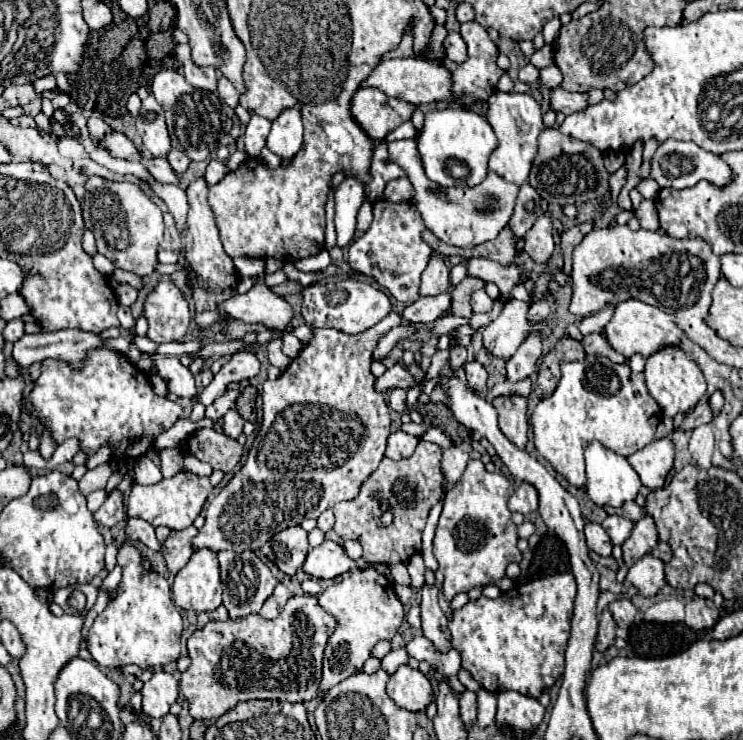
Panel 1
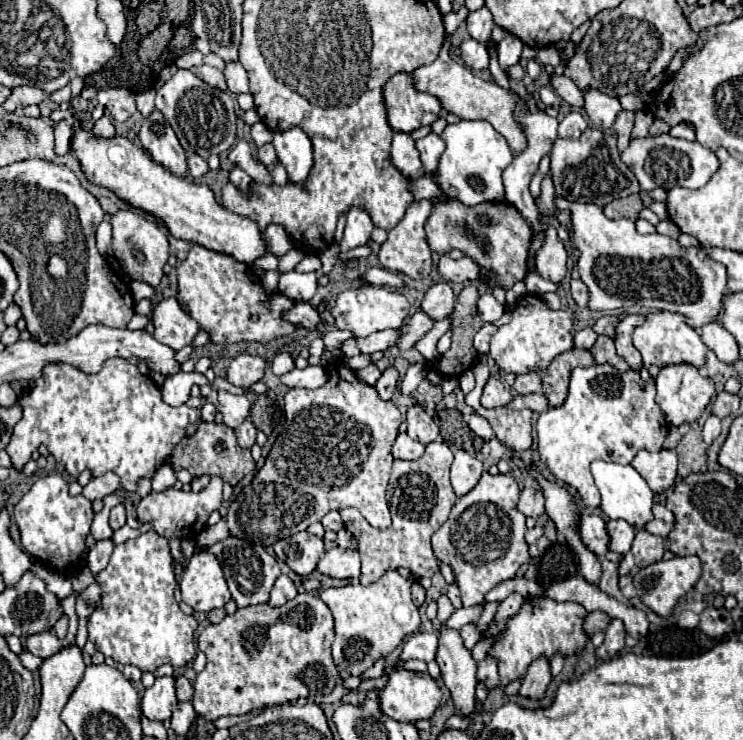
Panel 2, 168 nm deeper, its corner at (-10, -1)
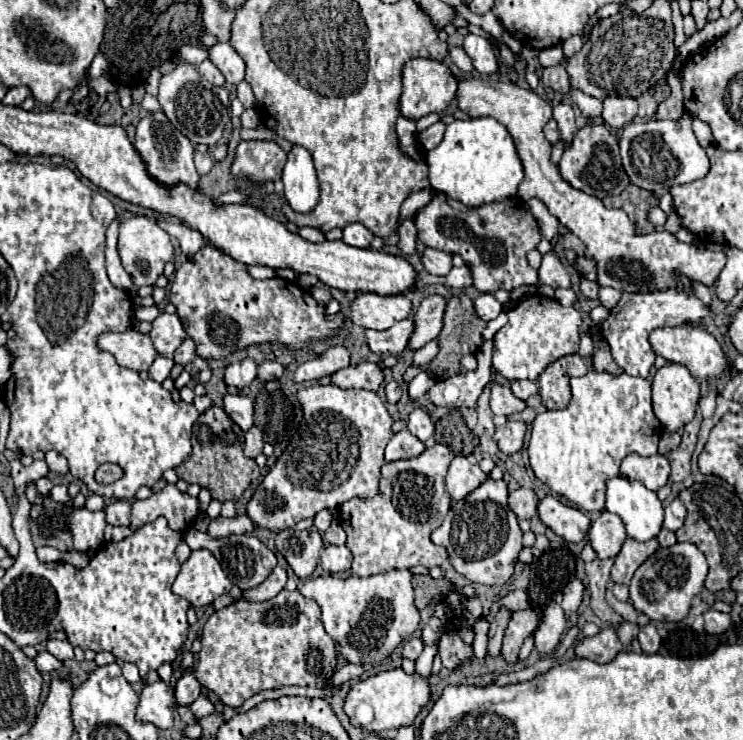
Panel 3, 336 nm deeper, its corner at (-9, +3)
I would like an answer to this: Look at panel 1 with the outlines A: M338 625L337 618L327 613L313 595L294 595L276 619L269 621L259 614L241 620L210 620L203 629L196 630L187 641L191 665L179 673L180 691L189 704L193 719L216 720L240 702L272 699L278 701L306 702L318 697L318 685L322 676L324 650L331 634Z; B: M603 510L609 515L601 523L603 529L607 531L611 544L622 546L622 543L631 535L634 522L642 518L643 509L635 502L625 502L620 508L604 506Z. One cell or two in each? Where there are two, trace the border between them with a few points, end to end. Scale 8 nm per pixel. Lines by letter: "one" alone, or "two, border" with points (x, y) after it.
A: one
B: two, border (609, 515), (619, 513), (627, 516), (633, 522)

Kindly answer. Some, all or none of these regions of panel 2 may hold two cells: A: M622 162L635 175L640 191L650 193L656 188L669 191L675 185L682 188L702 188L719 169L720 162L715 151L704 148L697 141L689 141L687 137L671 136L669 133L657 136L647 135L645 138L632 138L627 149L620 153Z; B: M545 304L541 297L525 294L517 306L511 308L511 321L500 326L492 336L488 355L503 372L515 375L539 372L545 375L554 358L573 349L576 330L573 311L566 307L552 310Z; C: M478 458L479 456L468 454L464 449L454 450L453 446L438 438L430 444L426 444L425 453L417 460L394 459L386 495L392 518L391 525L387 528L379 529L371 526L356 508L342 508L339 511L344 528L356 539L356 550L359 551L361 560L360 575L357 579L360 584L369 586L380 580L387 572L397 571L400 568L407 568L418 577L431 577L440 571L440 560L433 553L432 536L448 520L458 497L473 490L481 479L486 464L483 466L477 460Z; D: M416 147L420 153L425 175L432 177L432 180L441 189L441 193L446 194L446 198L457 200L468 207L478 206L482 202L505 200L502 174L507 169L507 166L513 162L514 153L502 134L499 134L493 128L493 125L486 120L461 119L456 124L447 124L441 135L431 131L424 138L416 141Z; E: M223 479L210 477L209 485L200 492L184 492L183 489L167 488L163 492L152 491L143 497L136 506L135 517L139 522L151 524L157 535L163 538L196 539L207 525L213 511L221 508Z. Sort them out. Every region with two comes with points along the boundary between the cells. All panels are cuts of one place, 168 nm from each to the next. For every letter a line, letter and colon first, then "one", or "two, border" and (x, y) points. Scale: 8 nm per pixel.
A: one
B: one
C: two, border (454, 450), (449, 466), (449, 481), (452, 491), (457, 497)
D: two, border (440, 135), (439, 137), (444, 142), (445, 147), (438, 158), (432, 176)
E: one

